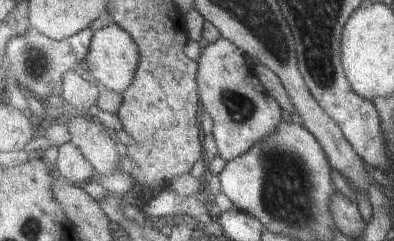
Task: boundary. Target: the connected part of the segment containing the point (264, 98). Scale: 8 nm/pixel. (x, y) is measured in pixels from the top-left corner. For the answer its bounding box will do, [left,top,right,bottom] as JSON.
[197,37,287,162]

